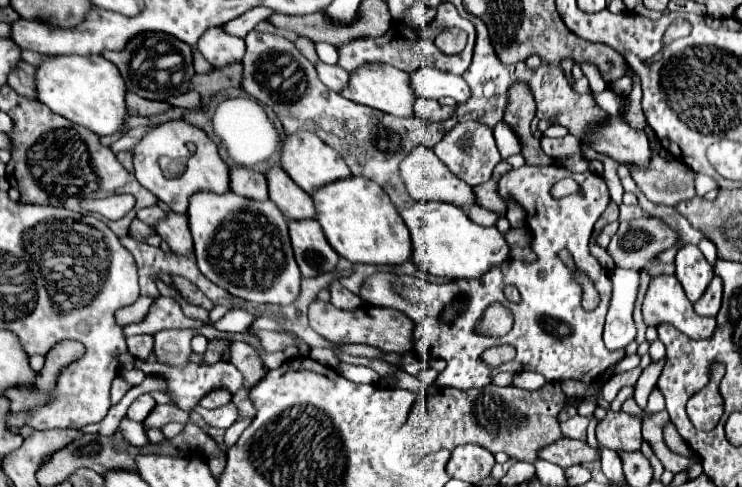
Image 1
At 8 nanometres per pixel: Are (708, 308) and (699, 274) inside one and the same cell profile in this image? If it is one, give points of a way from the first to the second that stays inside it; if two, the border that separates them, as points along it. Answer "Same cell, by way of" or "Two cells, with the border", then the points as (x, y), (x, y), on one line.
Two cells, with the border (694, 304), (698, 300), (700, 300), (700, 298), (706, 293), (706, 290), (708, 289), (710, 282), (715, 278), (715, 276)

